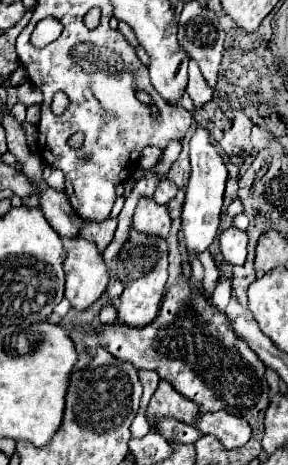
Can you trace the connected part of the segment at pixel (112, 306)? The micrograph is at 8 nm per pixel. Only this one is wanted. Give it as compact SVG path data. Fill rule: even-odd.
M114 297L112 299L112 303L108 303L108 305L104 305L102 309L100 309L100 323L116 323L118 319L116 319L116 307L118 307L118 297Z

